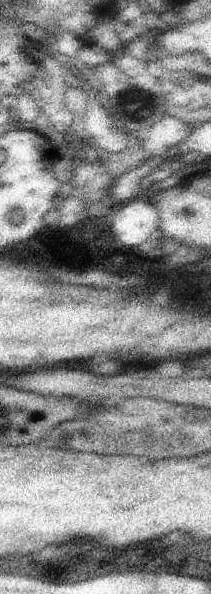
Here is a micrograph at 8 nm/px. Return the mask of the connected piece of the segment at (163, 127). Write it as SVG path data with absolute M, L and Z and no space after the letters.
M165 115L163 119L155 121L147 131L149 133L147 133L147 139L145 139L145 151L149 155L161 155L169 147L187 141L187 137L193 133L193 127L187 125L179 117Z

